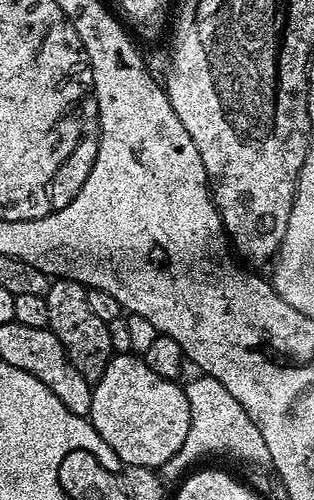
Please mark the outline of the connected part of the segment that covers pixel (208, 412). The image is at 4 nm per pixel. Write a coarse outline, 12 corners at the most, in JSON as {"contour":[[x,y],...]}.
{"contour":[[215,377],[184,386],[189,433],[160,466],[177,481],[207,455],[268,468],[269,447]]}

